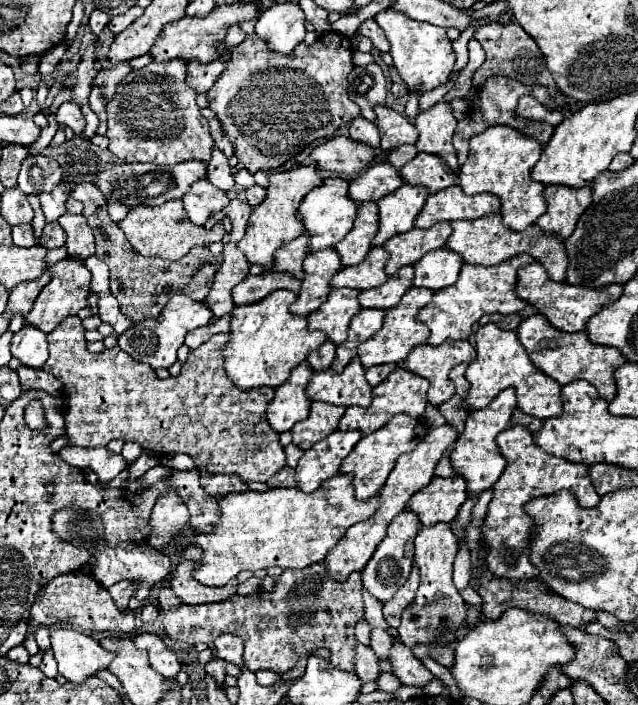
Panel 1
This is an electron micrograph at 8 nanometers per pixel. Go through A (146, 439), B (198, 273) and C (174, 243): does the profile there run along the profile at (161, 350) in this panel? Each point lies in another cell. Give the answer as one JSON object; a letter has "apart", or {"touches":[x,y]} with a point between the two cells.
{"A":{"touches":[133,357]},"B":{"touches":[167,302]},"C":"apart"}

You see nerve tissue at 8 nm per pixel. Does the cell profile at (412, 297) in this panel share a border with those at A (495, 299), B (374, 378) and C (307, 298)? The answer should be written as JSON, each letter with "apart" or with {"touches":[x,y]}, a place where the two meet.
{"A":{"touches":[423,322]},"B":{"touches":[381,364]},"C":"apart"}

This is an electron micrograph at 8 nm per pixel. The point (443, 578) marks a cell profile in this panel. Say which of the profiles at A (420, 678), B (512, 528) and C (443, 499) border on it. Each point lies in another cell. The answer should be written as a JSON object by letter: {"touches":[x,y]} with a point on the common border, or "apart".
{"A":{"touches":[404,644]},"B":"apart","C":{"touches":[436,523]}}

